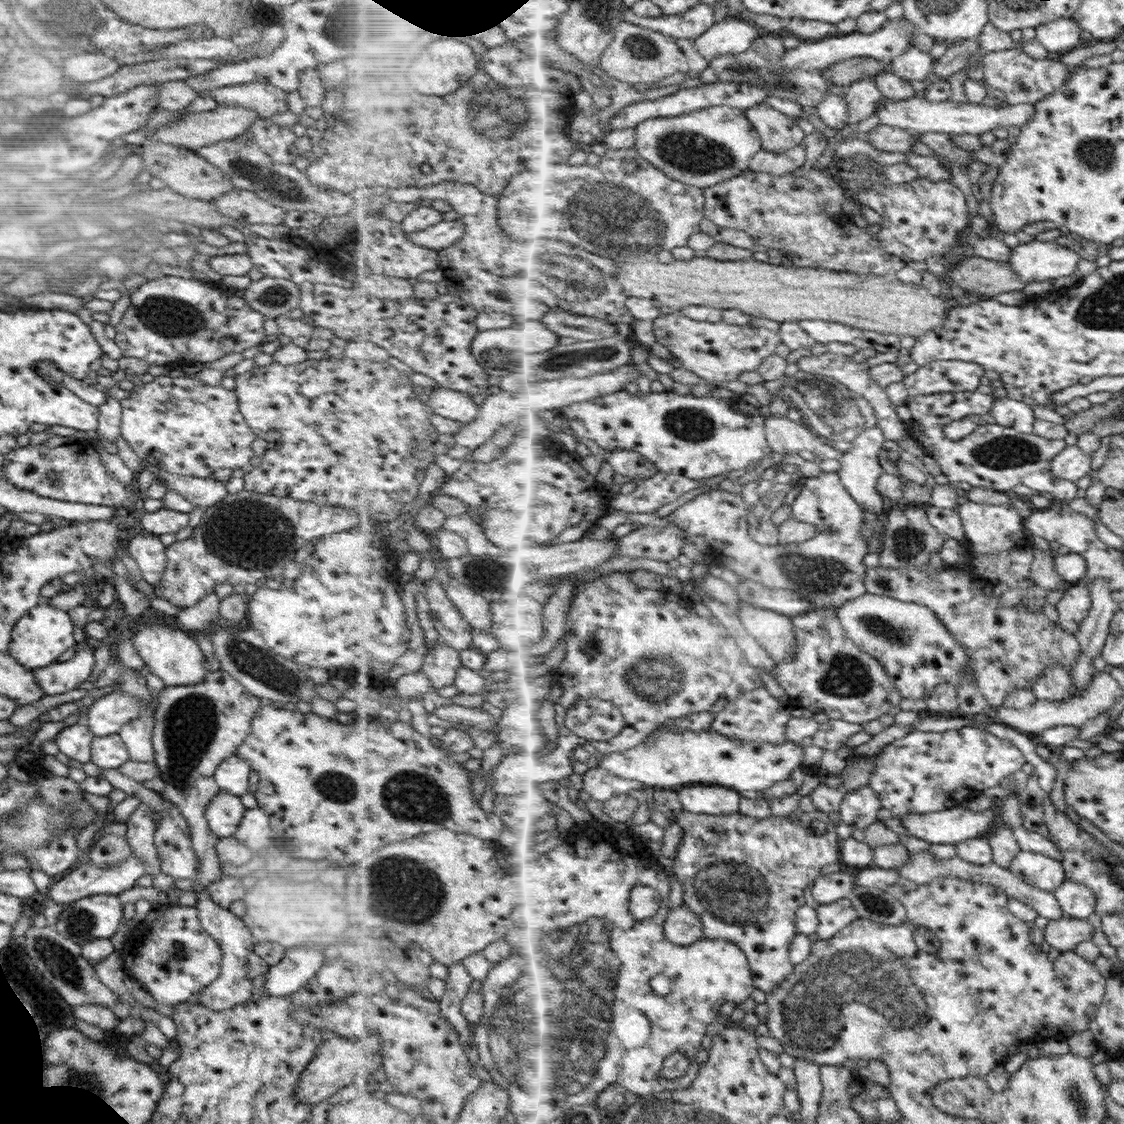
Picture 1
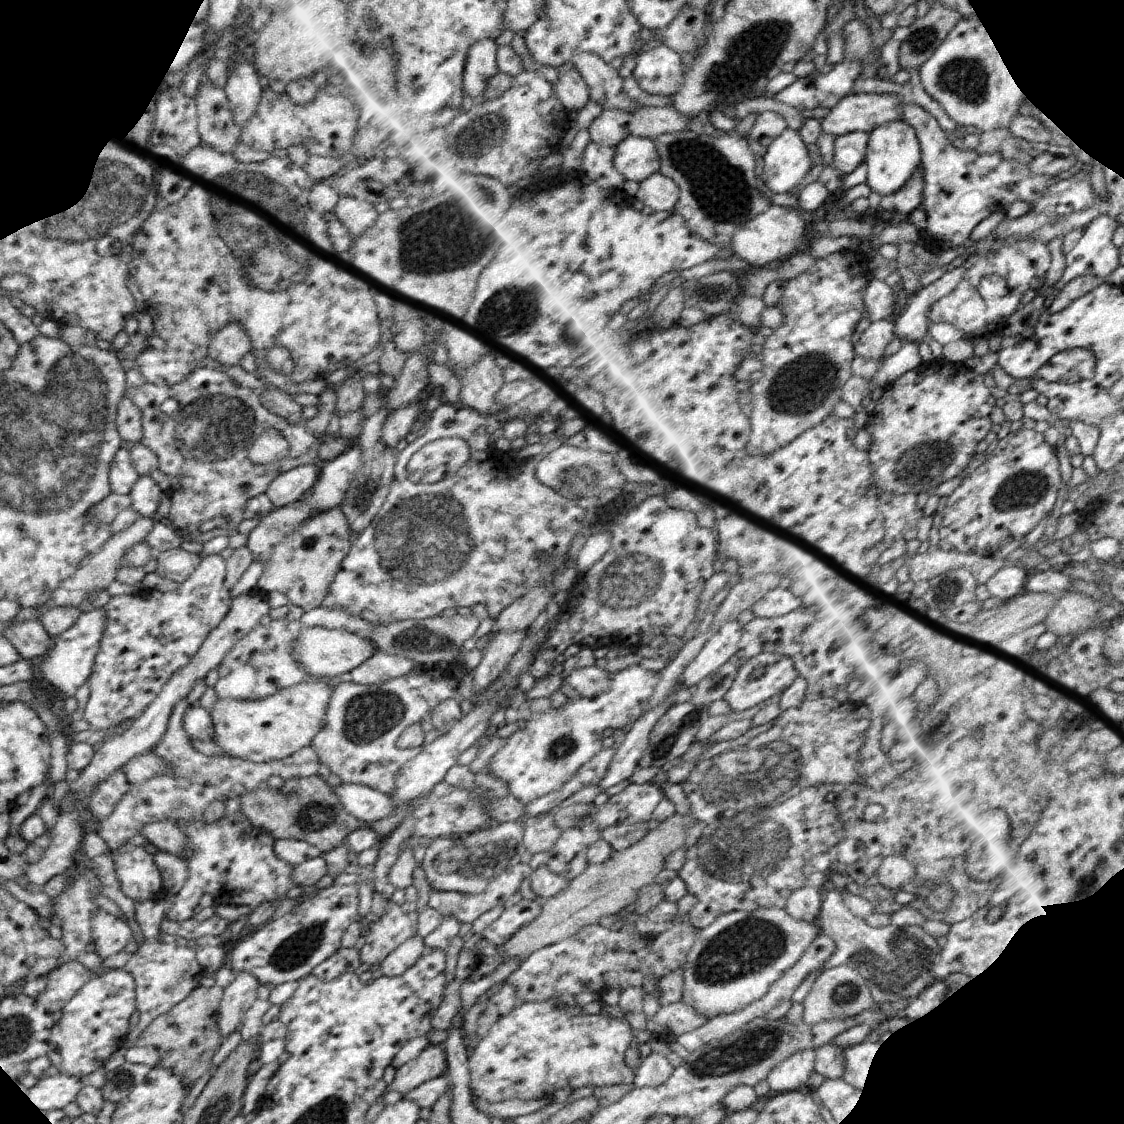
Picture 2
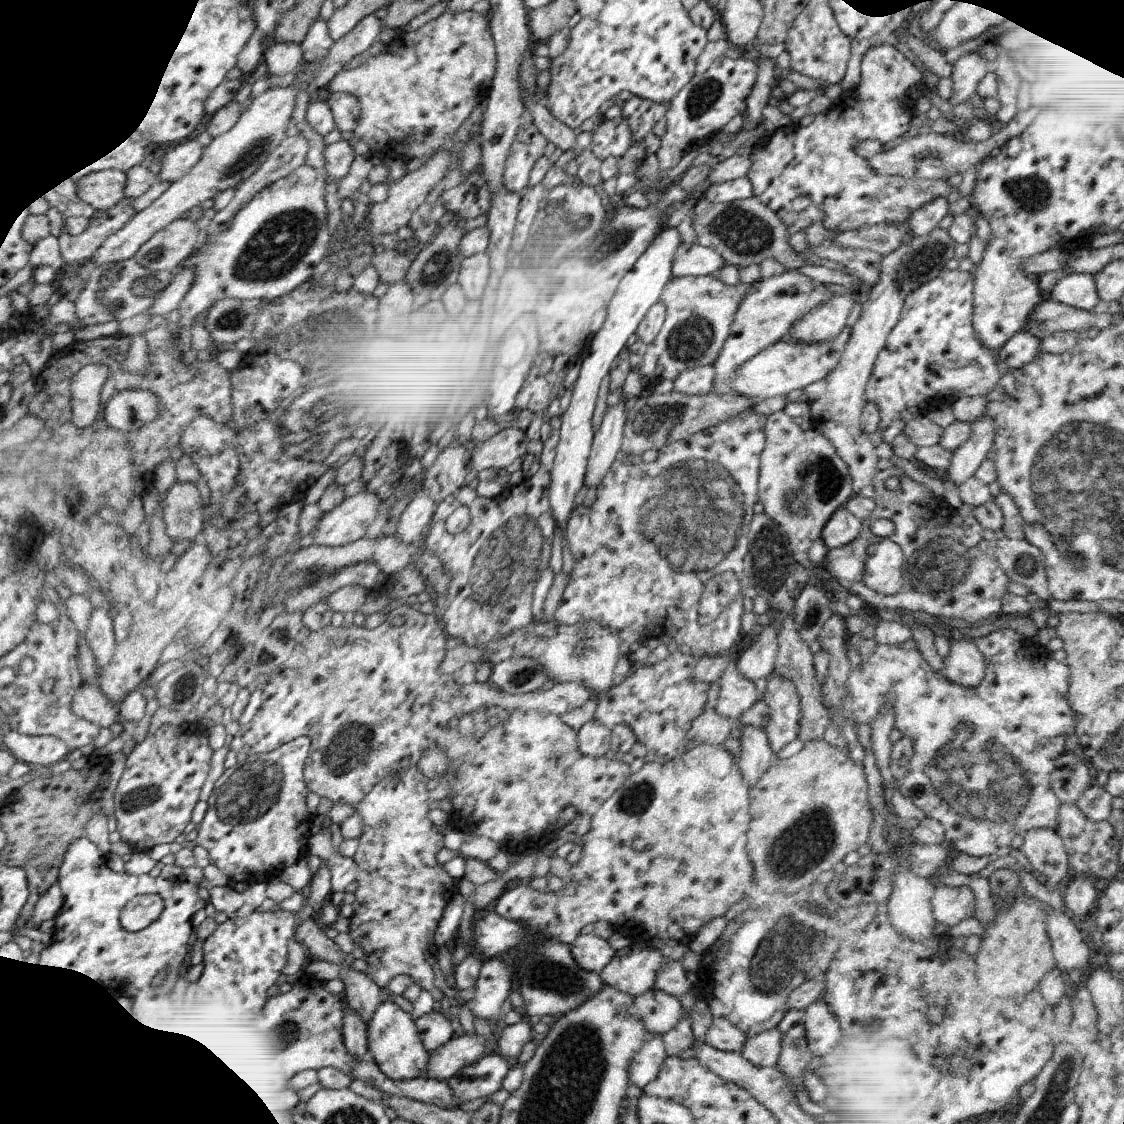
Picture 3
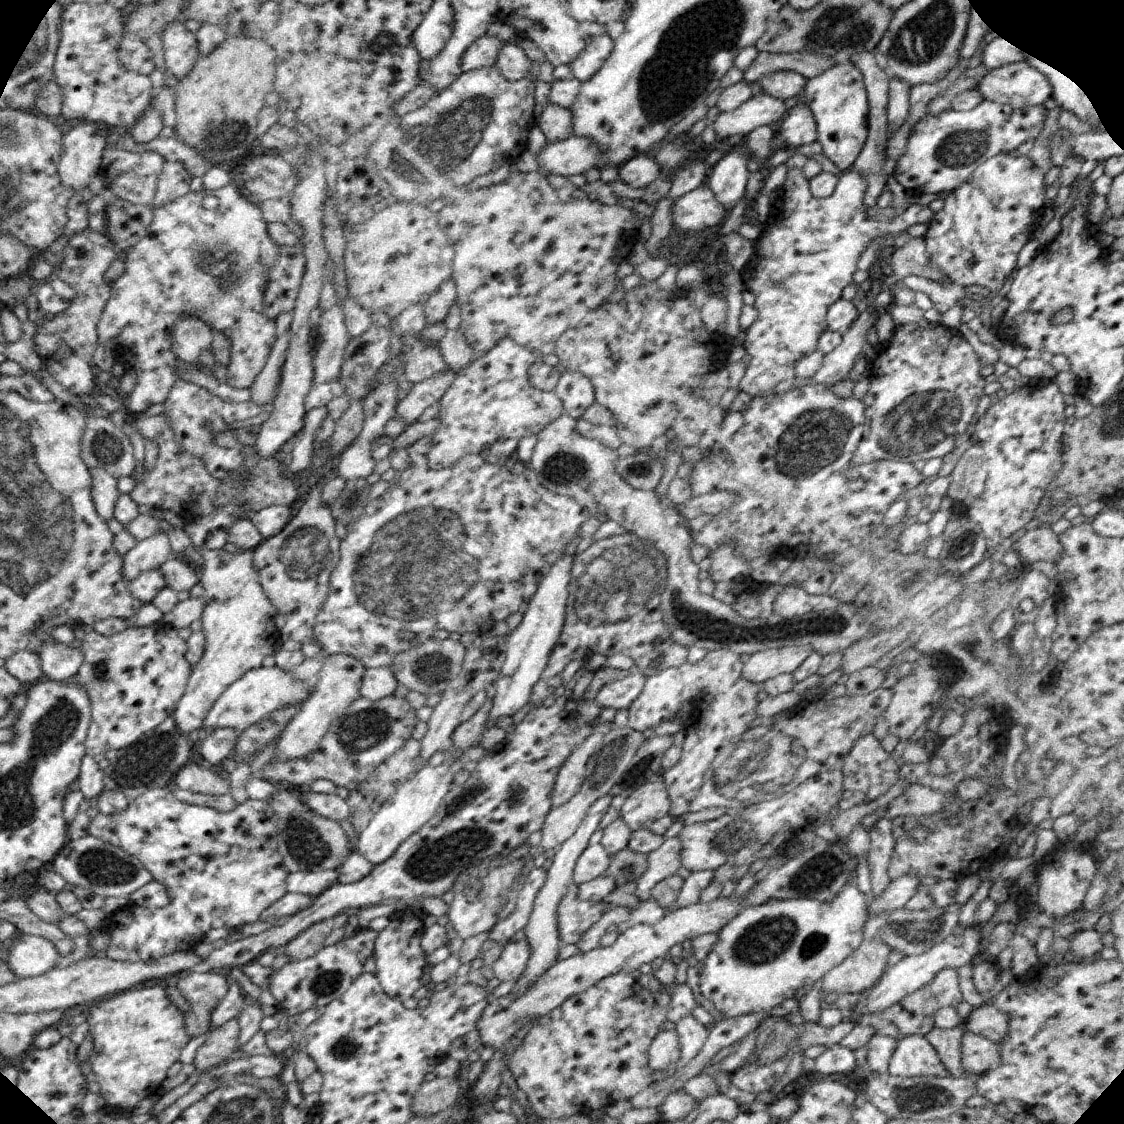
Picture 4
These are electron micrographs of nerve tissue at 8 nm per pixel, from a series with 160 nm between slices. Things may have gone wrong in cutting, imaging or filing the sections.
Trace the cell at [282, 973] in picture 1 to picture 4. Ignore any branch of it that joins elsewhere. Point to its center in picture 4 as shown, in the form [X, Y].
[430, 35]

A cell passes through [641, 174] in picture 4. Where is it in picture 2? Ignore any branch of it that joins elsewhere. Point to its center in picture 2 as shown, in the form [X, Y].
[661, 194]

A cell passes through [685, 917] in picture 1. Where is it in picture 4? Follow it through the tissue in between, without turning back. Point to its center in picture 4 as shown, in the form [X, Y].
[189, 338]

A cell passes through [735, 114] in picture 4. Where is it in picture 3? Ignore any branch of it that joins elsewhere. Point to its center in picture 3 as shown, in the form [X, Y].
[458, 1052]

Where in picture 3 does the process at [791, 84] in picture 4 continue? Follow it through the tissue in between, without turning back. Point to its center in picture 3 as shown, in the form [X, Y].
[487, 1076]

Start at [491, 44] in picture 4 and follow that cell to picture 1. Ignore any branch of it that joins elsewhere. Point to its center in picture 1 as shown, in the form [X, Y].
[177, 958]

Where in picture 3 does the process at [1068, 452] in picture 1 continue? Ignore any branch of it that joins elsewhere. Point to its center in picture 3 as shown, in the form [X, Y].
[744, 14]

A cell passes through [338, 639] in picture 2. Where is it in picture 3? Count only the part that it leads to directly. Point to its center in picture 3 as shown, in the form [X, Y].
[782, 366]

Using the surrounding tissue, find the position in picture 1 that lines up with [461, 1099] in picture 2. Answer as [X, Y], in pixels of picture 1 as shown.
[999, 231]

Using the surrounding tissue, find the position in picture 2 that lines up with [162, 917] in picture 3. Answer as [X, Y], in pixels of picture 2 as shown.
[1055, 353]

